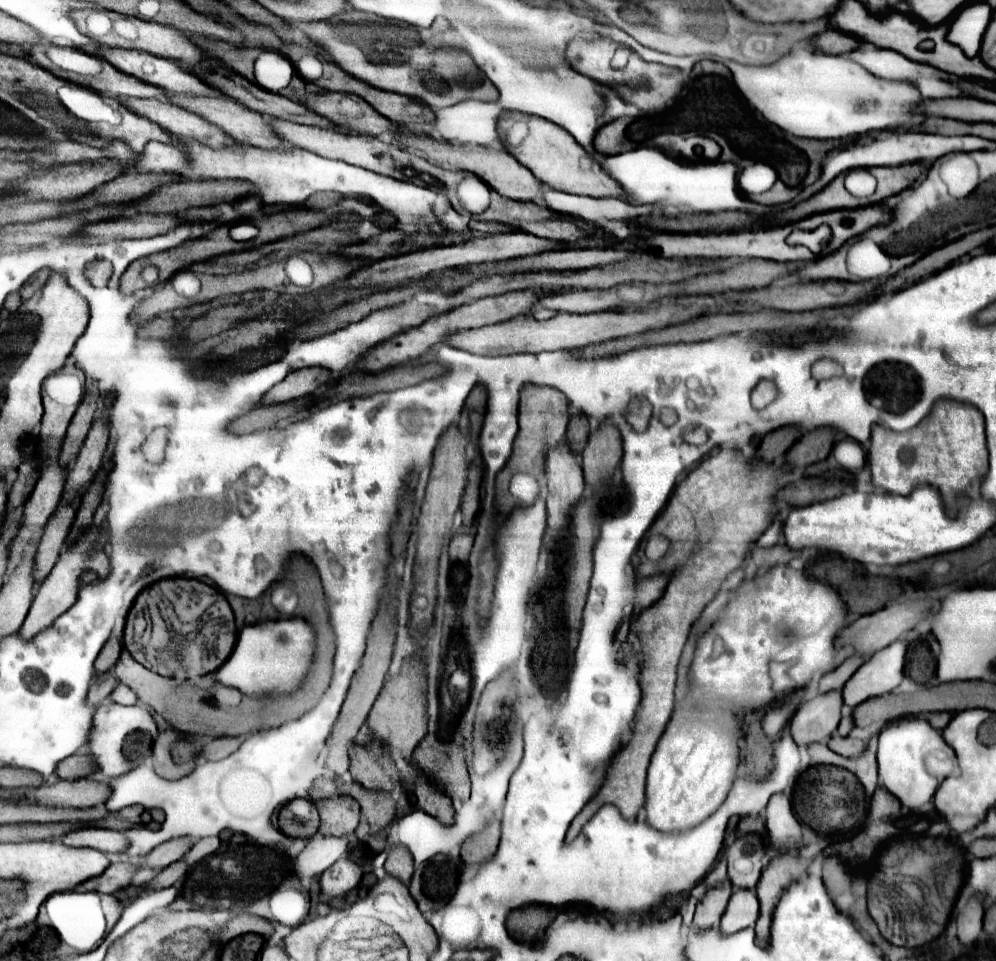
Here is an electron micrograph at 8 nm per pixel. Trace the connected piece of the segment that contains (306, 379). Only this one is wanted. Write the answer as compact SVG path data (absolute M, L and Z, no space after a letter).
M304 368L288 374L280 384L270 388L260 406L264 404L280 404L280 402L290 402L296 398L312 396L322 384L330 380L330 372L324 368Z

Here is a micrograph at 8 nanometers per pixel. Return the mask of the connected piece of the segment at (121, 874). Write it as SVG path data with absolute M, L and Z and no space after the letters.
M116 862L116 864L110 864L110 868L106 868L100 876L94 876L92 880L86 880L84 884L80 884L76 890L114 894L130 886L134 872L136 872L136 866L132 866L130 862Z

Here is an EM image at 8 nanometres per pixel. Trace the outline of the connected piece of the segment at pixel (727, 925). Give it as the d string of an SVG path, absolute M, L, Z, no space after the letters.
M734 890L728 908L720 922L720 932L730 936L744 928L754 926L758 920L758 898L750 890Z

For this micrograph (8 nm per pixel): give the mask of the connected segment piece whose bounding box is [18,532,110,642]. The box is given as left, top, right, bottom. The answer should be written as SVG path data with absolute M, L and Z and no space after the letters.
M86 532L84 538L80 538L76 544L72 544L66 552L60 554L56 566L52 568L52 572L48 574L48 578L40 584L40 590L38 590L38 594L34 596L34 602L32 602L32 606L30 606L30 612L28 612L24 624L22 624L20 632L18 632L22 640L26 640L26 642L32 640L38 632L42 632L44 628L48 628L62 612L66 612L66 610L76 602L76 598L78 598L78 588L82 586L82 584L80 584L80 576L82 576L86 570L96 572L100 580L108 576L108 572L110 572L110 562L108 562L108 558L106 558L106 554L104 554L102 550L98 550L98 554L96 554L94 558L86 558L86 556L84 556L84 548L88 548L88 546L90 546L90 532Z

